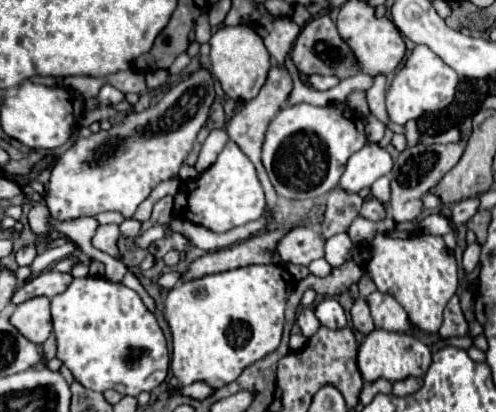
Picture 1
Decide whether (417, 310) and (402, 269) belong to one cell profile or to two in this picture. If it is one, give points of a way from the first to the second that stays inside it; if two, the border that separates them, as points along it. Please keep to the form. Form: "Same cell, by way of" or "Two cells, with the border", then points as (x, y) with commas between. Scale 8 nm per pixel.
Same cell, by way of (404, 291)

